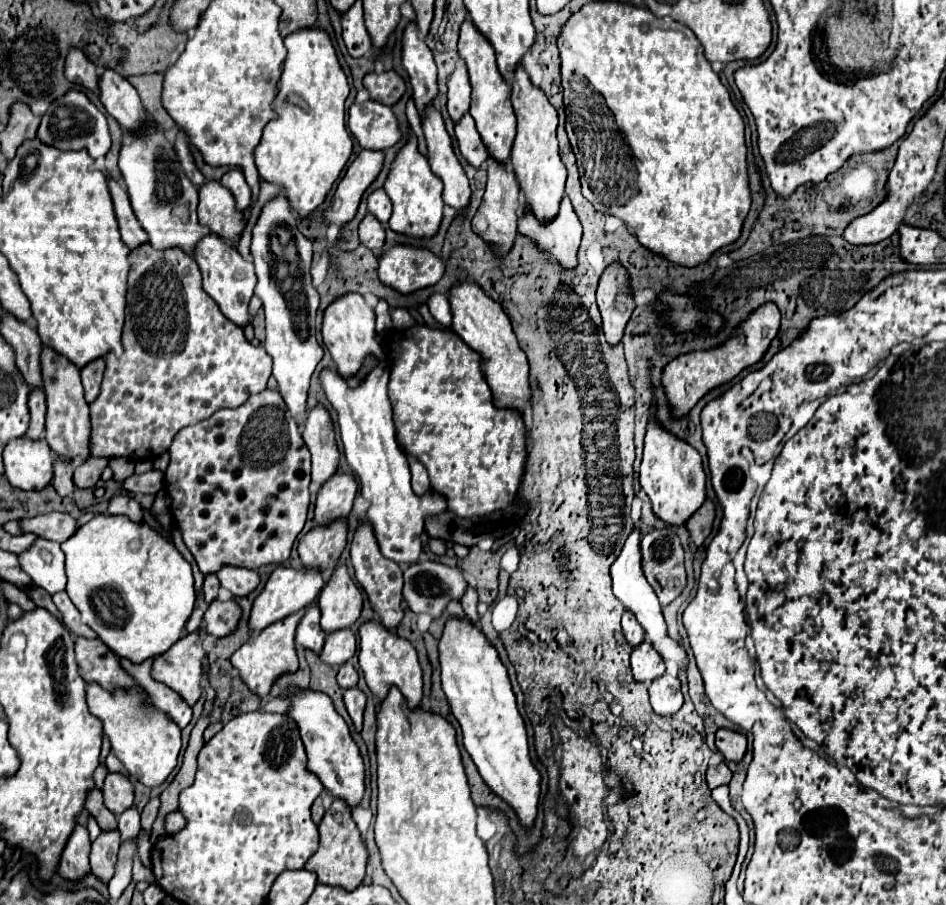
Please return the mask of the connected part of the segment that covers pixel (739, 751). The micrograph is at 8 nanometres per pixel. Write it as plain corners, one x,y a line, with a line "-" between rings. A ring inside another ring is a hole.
718,730
716,732
716,748
724,754
726,762
740,762
746,754
746,736
734,730

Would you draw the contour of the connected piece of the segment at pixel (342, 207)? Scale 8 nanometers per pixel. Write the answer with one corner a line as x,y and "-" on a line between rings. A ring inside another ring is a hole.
362,150
358,154
358,158
348,166
344,178
338,182
330,206
322,214
326,224
344,226
354,218
360,198
364,190
372,184
372,180
378,176
378,172
382,170
382,162
384,162
382,152

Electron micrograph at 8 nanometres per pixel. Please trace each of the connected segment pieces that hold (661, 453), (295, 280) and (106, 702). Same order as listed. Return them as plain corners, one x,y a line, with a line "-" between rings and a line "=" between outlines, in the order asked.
656,402
650,406
650,418
644,438
644,458
640,466
640,484
652,502
652,510
668,524
684,524
706,500
706,474
702,458
688,442
668,432
656,418
=
280,186
278,196
262,206
262,212
252,230
252,256
258,276
254,294
262,300
266,312
266,340
264,348
274,360
272,376
278,382
278,390
296,416
306,410
306,392
316,364
322,360
322,348
316,342
316,310
318,292
310,278
312,242
298,230
298,214
290,208
290,202
=
96,682
86,684
86,698
92,714
104,724
104,734
110,738
112,752
124,764
128,774
148,788
162,784
176,766
180,752
180,728
160,708
156,708
150,696
140,694
136,688
106,690

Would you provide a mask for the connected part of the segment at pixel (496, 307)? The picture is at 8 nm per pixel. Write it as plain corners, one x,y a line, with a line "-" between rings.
470,278
450,288
448,300
452,310
452,330
484,358
482,366
484,366
486,380
492,386
496,406
512,406
524,410
526,400
530,398
528,362
526,362
526,354
520,350
516,342
516,336
510,326
510,318
506,316
504,308
498,302
494,302
478,282

